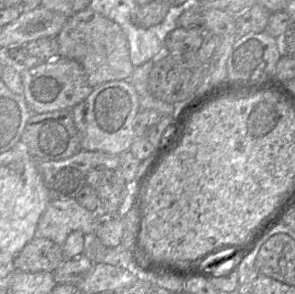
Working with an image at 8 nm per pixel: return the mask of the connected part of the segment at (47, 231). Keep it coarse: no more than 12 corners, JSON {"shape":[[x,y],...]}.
{"shape":[[51,199],[35,236],[63,246],[73,231],[95,234],[96,213]]}

